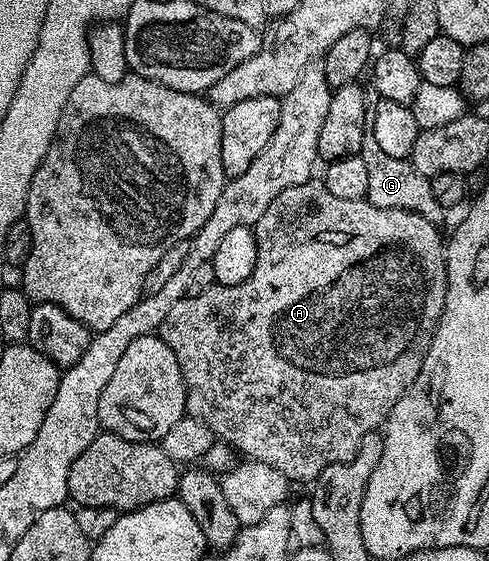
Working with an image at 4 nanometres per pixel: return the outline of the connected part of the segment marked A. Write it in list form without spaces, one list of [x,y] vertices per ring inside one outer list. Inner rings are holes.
[[[318,180],[296,184],[296,188],[284,188],[284,192],[280,192],[280,196],[268,204],[268,212],[260,216],[252,229],[258,237],[258,263],[252,276],[248,276],[244,284],[215,284],[204,292],[182,298],[180,304],[175,304],[172,312],[164,316],[160,337],[168,348],[172,348],[176,364],[180,364],[186,385],[186,413],[189,417],[204,420],[204,424],[212,428],[215,439],[234,447],[243,459],[272,464],[272,468],[284,472],[291,483],[313,483],[320,472],[324,472],[324,468],[352,460],[360,448],[360,440],[385,423],[392,408],[396,408],[396,400],[400,400],[416,376],[420,376],[424,356],[432,344],[432,336],[446,303],[446,242],[444,234],[442,238],[438,231],[439,227],[416,212],[400,208],[376,208],[376,204],[367,202],[365,198],[340,200],[340,196],[332,196],[326,185]]]

